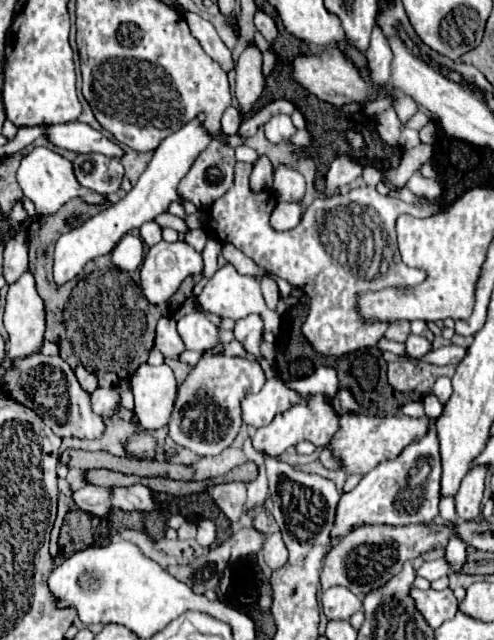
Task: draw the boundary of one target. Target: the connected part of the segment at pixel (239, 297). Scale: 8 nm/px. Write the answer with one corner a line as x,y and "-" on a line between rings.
232,264
222,266
222,268
206,282
206,286
202,288
202,292
196,296
196,300
188,298
188,300
180,306
178,314
174,314
174,320
182,318
182,316
186,316
186,314
190,314
190,312
196,312
196,302
198,302
198,306
200,306
202,312
212,312
212,314
218,314
218,316
222,316
222,318
232,318
232,320
240,320
240,318
244,318
244,316
256,312
256,314
262,316
265,332
272,332
277,335
280,331
281,317
274,310
266,308
258,280
254,280
252,276
242,276
242,274
238,274

